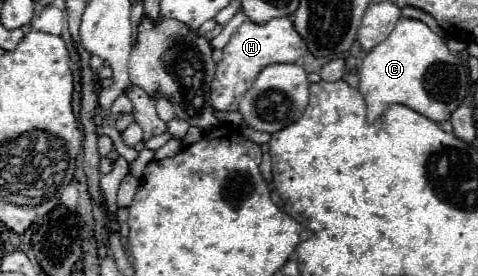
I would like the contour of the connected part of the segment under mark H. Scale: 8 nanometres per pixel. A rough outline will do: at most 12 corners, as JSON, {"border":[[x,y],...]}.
{"border":[[289,18],[245,22],[223,48],[215,110],[237,110],[261,68],[297,62]]}

